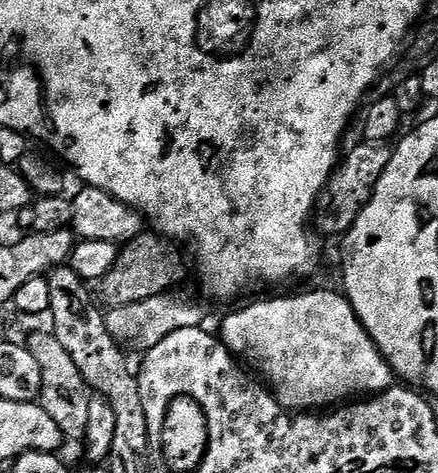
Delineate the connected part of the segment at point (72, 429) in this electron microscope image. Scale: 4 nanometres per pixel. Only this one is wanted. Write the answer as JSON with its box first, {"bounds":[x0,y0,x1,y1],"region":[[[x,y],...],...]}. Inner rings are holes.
{"bounds":[28,332,92,442],"region":[[[53,332],[34,333],[28,340],[28,347],[32,355],[36,355],[36,363],[40,363],[40,379],[42,380],[42,396],[40,404],[44,411],[52,418],[52,423],[60,427],[63,438],[67,442],[85,442],[88,431],[88,403],[92,396],[92,390],[87,387],[84,375],[72,363],[72,355],[64,351],[60,339],[56,339]]]}

